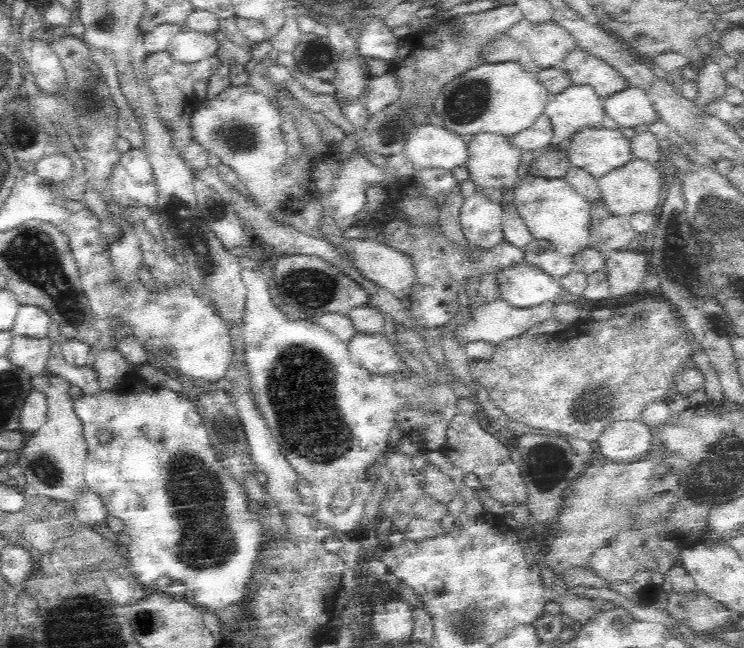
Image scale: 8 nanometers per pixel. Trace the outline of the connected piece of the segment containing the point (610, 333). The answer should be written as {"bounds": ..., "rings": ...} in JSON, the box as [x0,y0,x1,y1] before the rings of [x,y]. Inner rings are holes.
{"bounds":[469,298,693,442],"rings":[[[640,298],[630,306],[620,306],[614,310],[612,318],[608,322],[582,322],[575,321],[571,325],[566,325],[566,329],[552,333],[549,340],[538,344],[534,337],[530,337],[527,333],[515,336],[502,344],[495,347],[494,353],[490,360],[469,360],[470,369],[473,379],[478,385],[482,386],[482,398],[488,406],[495,406],[504,411],[504,417],[510,417],[515,423],[524,423],[528,427],[534,429],[534,432],[540,434],[552,434],[556,432],[564,437],[576,436],[576,438],[584,438],[588,442],[598,440],[598,436],[608,427],[608,424],[616,422],[616,420],[636,420],[640,418],[646,404],[654,401],[664,401],[668,396],[676,396],[674,394],[675,377],[684,370],[684,364],[693,356],[693,346],[691,346],[692,338],[690,333],[684,327],[676,311],[664,300],[658,298]]]}

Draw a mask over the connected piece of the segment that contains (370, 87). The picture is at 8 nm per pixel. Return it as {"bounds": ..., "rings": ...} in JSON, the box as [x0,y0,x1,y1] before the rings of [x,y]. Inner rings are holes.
{"bounds":[365,70,401,114],"rings":[[[388,70],[382,76],[372,74],[367,82],[365,94],[367,97],[365,105],[369,114],[384,110],[399,97],[400,91],[401,82],[394,71]]]}

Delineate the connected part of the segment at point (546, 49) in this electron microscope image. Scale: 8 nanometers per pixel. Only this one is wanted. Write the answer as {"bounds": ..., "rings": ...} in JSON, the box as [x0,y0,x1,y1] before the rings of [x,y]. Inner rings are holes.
{"bounds":[480,20,576,75],"rings":[[[520,20],[512,24],[506,32],[490,40],[480,52],[480,60],[484,58],[486,63],[496,62],[518,62],[524,70],[536,75],[542,68],[552,68],[561,66],[562,61],[566,58],[568,52],[576,48],[576,39],[570,35],[562,25],[550,20],[542,24],[534,24],[528,20]]]}

